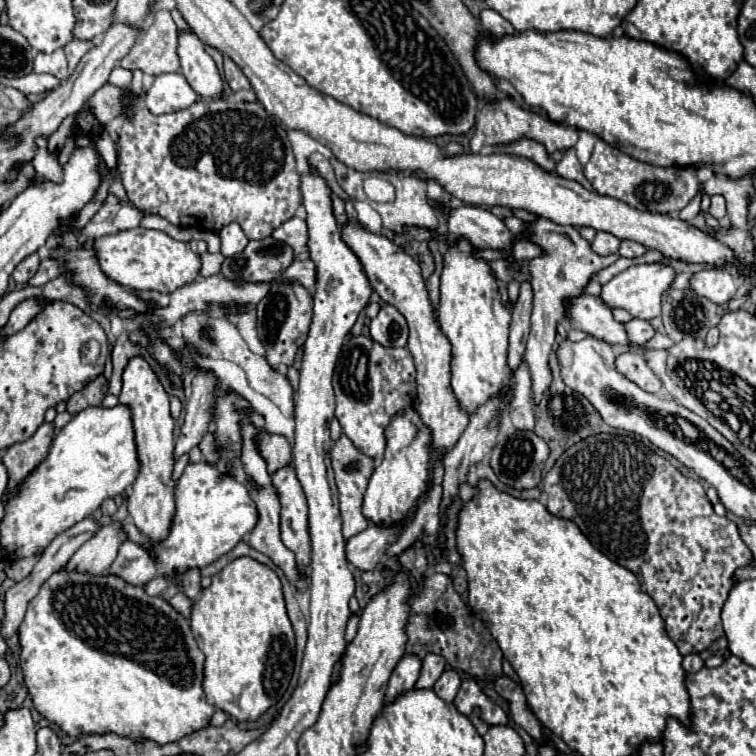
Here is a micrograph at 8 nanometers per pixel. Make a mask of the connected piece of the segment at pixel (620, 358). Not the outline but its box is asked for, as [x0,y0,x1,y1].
[616,352,662,394]

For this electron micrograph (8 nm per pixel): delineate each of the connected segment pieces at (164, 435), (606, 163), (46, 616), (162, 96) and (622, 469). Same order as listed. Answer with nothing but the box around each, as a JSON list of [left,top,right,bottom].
[[120,358,174,542],[584,140,700,214],[18,572,216,744],[142,72,198,114],[542,434,754,654]]

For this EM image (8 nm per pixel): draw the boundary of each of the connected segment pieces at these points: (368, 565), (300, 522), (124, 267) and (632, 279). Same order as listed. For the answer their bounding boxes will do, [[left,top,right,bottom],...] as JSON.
[[346,524,400,570],[272,466,310,578],[94,226,202,292],[600,264,674,320]]

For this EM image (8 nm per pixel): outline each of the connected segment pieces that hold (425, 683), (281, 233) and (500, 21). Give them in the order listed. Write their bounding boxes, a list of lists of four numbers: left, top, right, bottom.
[[416,654,446,690],[272,218,308,254],[480,8,514,36]]

